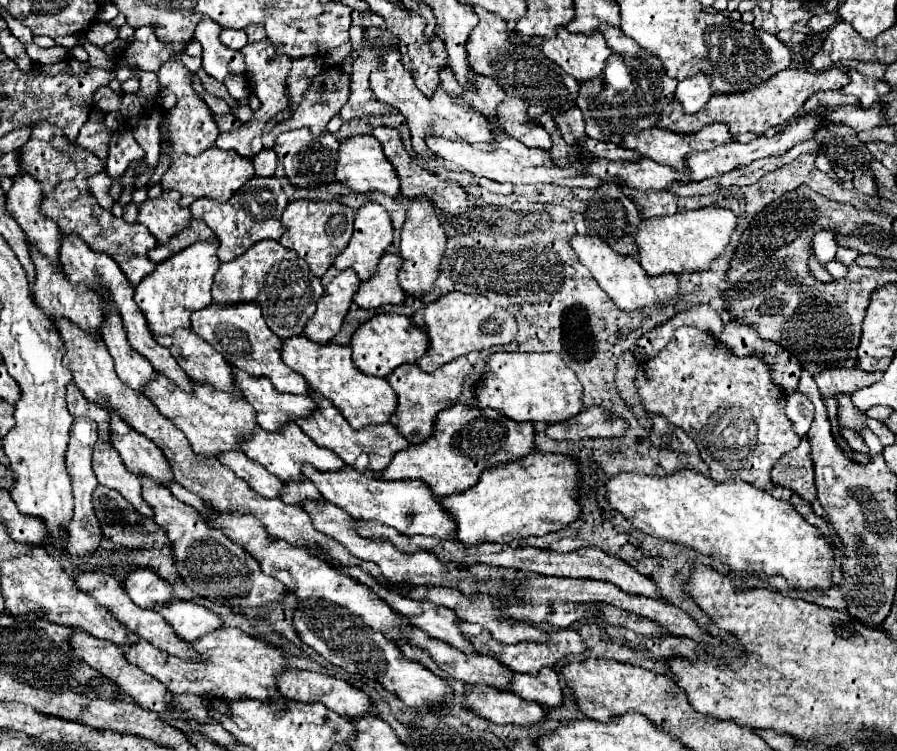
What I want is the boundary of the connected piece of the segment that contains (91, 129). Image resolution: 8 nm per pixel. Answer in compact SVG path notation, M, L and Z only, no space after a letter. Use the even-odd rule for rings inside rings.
M90 114L86 126L80 130L80 134L76 138L76 144L84 146L84 150L92 152L96 158L100 158L102 166L106 166L110 136L112 136L112 132L104 126L104 122L100 122L100 118L96 114Z

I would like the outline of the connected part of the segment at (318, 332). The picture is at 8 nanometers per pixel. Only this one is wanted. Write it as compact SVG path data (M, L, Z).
M334 266L322 276L324 294L316 304L314 316L304 326L304 336L318 344L328 344L342 328L346 312L354 294L360 288L360 280L354 270L336 270Z

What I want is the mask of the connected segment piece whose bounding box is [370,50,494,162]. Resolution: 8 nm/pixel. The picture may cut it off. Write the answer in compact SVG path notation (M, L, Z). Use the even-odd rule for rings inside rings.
M386 50L384 52L384 66L370 74L370 88L376 94L376 98L380 98L380 102L386 102L386 104L398 108L406 116L408 128L412 132L412 148L424 162L436 160L436 154L426 154L428 152L426 134L430 130L440 138L462 140L462 142L468 142L468 144L474 144L474 140L484 140L484 142L494 140L494 132L488 128L488 120L480 112L470 110L460 98L458 100L450 98L448 92L444 92L442 88L436 90L436 94L432 98L426 98L416 88L416 82L412 78L412 74L408 70L404 70L404 66L400 62L400 54L396 50Z

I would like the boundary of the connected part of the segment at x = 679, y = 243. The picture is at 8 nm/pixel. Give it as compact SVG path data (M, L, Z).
M712 206L680 212L674 216L646 218L642 220L640 228L642 230L638 230L636 234L640 266L652 276L662 276L666 272L680 276L710 270L710 264L726 252L732 240L732 234L736 230L736 216L730 210Z

